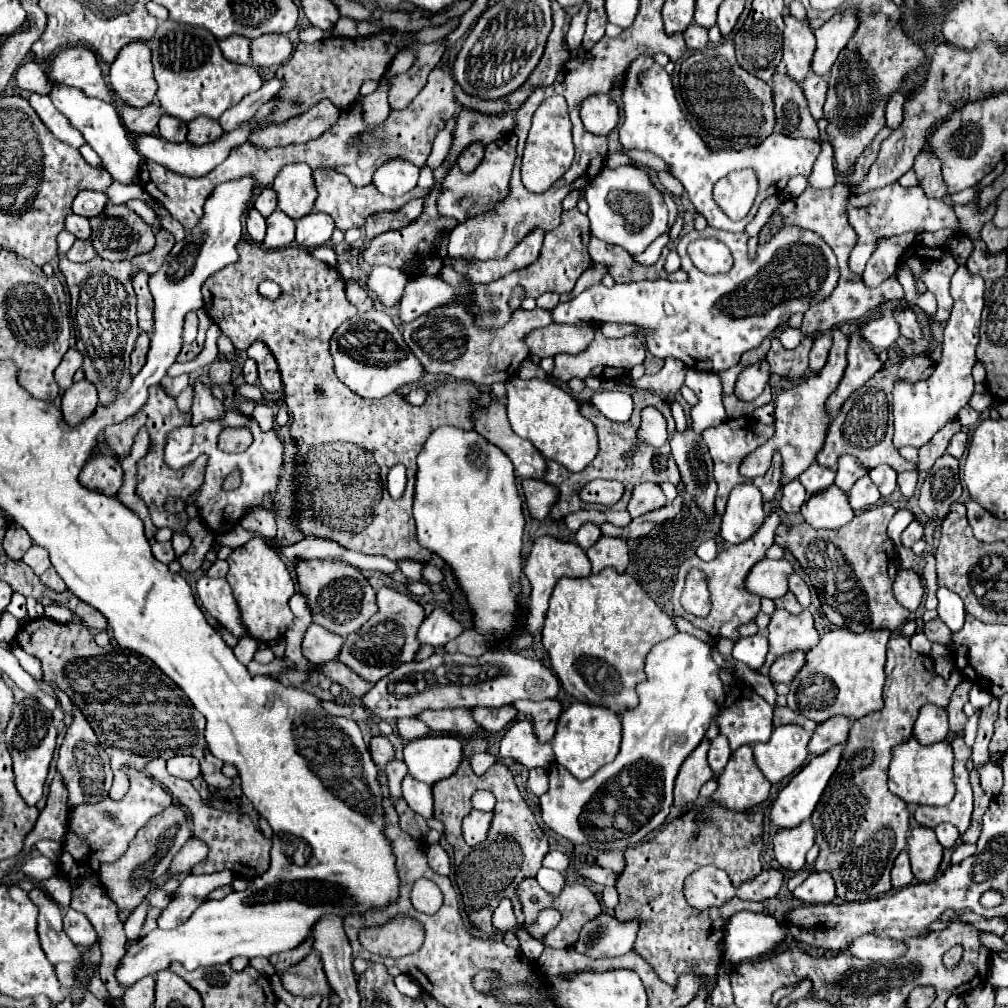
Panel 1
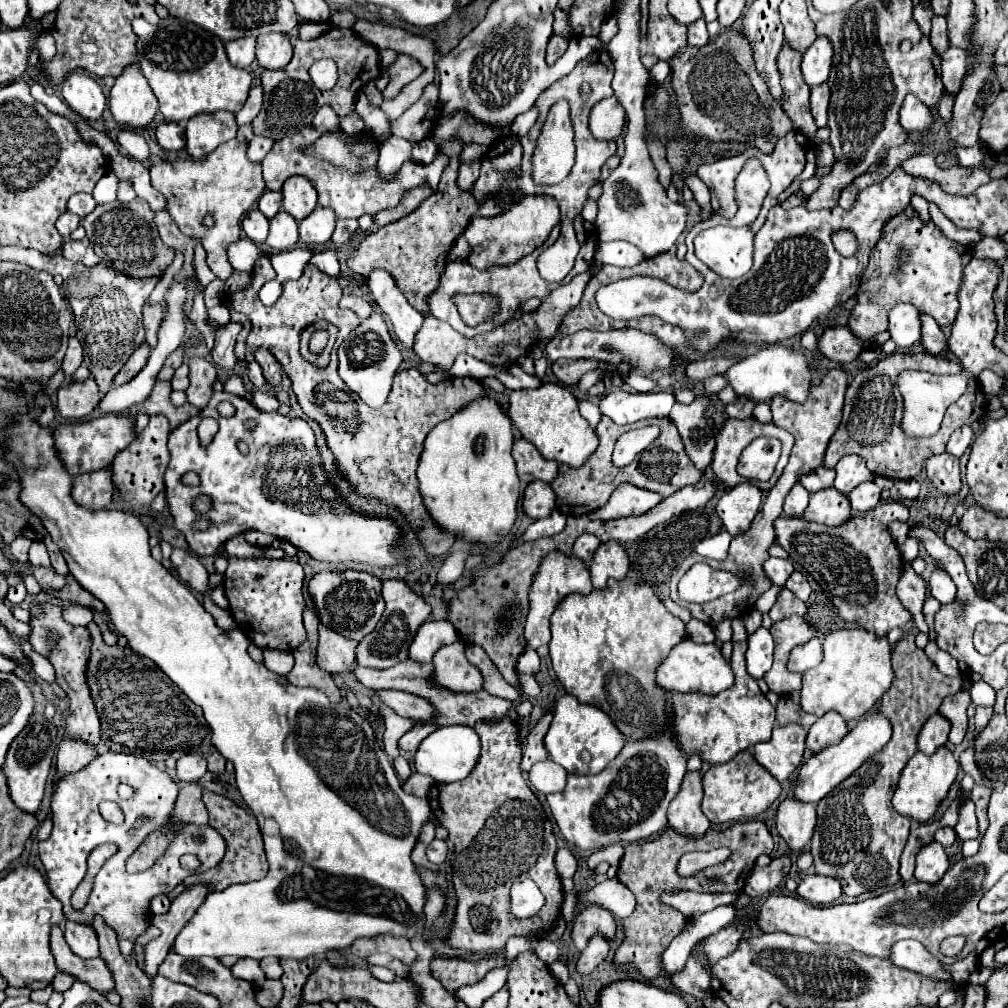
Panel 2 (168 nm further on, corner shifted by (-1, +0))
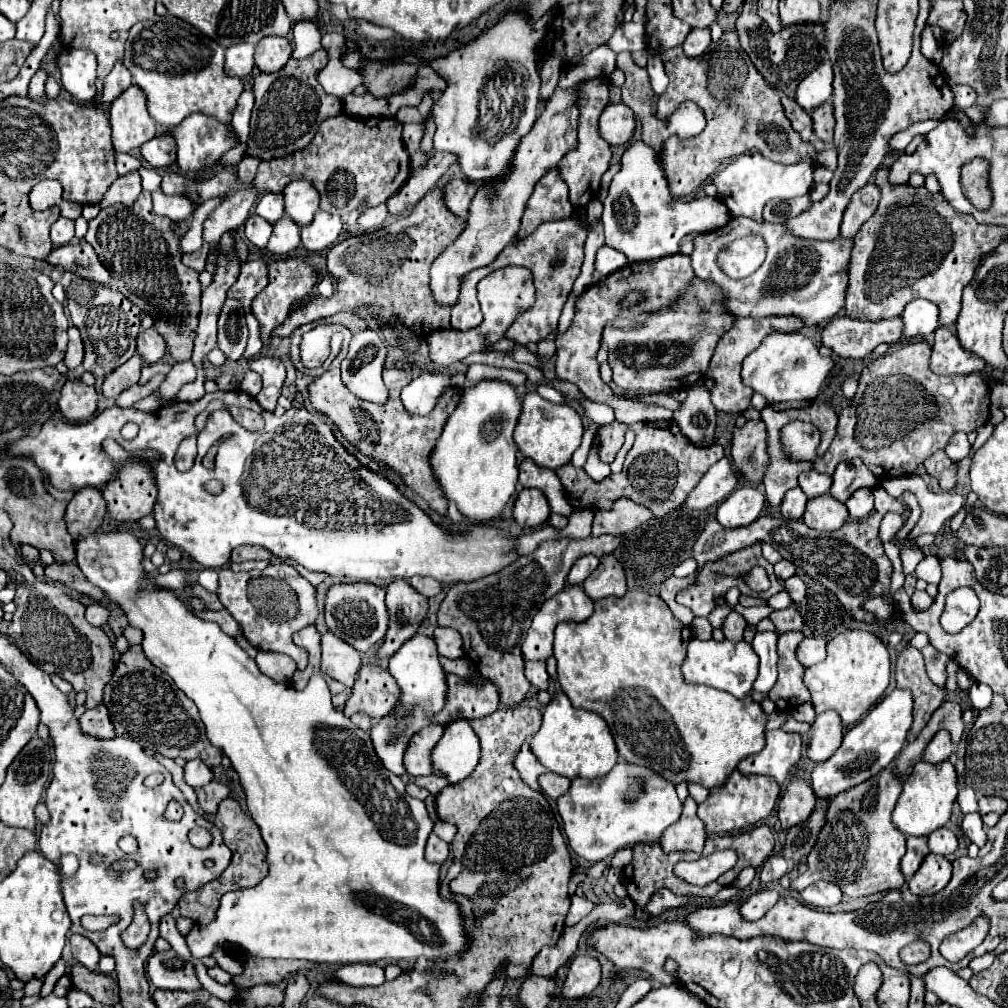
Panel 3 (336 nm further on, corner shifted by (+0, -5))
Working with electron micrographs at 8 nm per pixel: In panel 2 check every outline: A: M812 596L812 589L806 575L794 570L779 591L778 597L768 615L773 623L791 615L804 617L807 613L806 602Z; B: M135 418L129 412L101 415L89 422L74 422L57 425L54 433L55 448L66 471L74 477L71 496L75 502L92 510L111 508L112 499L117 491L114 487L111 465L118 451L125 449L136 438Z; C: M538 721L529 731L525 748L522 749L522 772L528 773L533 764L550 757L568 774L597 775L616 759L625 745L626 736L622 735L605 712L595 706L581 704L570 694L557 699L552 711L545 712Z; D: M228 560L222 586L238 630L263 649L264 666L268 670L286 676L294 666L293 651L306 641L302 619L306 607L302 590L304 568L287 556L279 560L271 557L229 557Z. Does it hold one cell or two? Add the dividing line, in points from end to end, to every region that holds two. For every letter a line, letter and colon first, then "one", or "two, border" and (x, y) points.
A: two, border (783, 587), (792, 591), (805, 602)
B: two, border (110, 467), (105, 466), (74, 477)
C: two, border (552, 710), (552, 719), (543, 739), (548, 756)
D: two, border (263, 650), (265, 648), (273, 648), (286, 650), (291, 653)

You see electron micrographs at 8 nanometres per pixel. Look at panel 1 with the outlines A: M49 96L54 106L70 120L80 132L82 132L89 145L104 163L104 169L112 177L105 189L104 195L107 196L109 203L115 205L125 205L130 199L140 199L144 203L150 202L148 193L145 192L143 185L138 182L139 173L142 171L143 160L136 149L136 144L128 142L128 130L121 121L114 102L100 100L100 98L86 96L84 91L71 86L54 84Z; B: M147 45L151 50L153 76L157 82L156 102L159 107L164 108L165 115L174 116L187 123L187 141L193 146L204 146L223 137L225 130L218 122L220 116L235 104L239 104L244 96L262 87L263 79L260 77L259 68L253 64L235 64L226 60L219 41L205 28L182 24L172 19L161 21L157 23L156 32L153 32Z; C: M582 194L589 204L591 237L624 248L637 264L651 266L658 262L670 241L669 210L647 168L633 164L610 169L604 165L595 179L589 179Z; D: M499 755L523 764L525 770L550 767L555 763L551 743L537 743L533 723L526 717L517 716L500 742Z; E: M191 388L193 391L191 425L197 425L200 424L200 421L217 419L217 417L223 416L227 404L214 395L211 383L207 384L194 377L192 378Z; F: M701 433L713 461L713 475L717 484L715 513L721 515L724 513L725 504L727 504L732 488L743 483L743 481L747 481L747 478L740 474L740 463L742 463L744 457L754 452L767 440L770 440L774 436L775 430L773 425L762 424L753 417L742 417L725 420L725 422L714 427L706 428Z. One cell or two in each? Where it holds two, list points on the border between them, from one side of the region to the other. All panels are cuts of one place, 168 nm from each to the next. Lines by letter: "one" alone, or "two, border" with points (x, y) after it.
A: two, border (112, 179), (117, 179), (123, 183), (137, 182)
B: two, border (217, 120), (208, 115), (200, 115), (187, 123)
C: two, border (667, 234), (660, 235), (640, 253), (631, 255)
D: one
E: one
F: one

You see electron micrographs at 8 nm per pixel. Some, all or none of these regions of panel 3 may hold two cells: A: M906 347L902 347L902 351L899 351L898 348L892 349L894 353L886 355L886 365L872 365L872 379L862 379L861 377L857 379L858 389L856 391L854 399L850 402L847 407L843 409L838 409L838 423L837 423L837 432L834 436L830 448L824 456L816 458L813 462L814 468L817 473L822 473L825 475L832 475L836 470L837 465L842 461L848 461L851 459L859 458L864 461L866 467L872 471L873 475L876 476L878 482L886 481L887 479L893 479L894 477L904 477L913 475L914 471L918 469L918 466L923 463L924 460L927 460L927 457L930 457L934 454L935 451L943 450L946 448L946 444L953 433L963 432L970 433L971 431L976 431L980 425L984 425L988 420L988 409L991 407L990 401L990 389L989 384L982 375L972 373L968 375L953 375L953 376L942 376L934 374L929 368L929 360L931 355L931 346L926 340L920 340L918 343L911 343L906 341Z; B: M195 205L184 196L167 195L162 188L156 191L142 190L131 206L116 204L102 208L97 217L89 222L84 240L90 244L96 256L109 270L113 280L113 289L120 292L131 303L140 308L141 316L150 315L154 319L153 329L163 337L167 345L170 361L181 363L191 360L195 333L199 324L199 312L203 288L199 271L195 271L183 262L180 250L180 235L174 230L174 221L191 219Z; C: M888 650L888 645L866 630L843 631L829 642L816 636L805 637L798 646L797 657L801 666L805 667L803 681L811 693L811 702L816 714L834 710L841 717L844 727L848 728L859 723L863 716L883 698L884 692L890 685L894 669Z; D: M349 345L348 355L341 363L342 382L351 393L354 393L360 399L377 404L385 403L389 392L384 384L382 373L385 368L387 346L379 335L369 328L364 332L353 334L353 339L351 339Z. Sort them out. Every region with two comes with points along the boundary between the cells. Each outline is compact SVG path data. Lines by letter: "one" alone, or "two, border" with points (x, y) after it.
A: one
B: two, border (151, 192), (153, 210), (157, 214), (168, 216), (173, 221)
C: two, border (827, 642), (825, 657), (805, 668)
D: one

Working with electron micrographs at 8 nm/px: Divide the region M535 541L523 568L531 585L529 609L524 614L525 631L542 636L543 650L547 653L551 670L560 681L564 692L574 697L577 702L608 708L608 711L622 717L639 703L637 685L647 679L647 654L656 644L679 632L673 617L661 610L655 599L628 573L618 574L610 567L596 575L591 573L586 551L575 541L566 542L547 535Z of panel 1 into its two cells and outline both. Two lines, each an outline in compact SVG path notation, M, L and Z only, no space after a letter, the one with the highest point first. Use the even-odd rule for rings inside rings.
M543 535L535 541L523 568L523 573L525 573L531 585L529 609L527 609L527 613L524 614L524 619L526 621L525 631L530 632L532 635L541 635L552 591L557 582L565 577L569 579L579 579L585 576L591 576L591 564L586 551L582 550L573 540L566 542Z
M609 567L601 570L601 572L596 575L591 573L591 576L585 576L584 578L579 579L569 579L565 577L557 582L552 591L549 608L545 616L543 632L541 634L541 643L544 647L543 650L547 653L547 657L551 662L551 670L553 670L554 675L556 675L560 681L561 688L563 688L564 692L569 696L574 697L577 702L585 702L585 704L608 708L608 711L615 712L618 717L622 717L625 712L633 710L639 703L637 685L641 684L641 682L645 682L647 679L647 674L645 672L645 660L647 654L650 653L653 647L656 647L656 644L671 638L678 632L676 625L674 625L673 617L667 615L656 605L655 599L649 596L649 593L646 593L644 589L640 587L637 580L628 575L628 573L618 574L616 570Z

